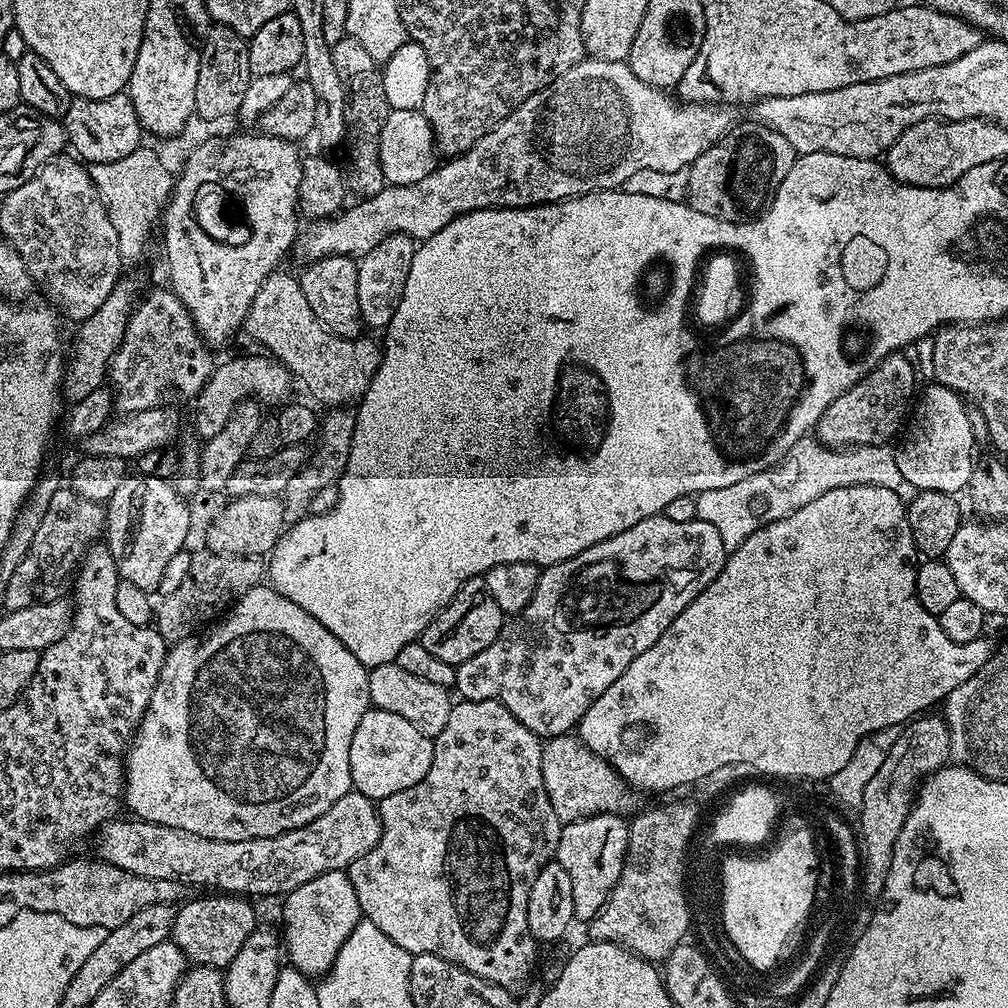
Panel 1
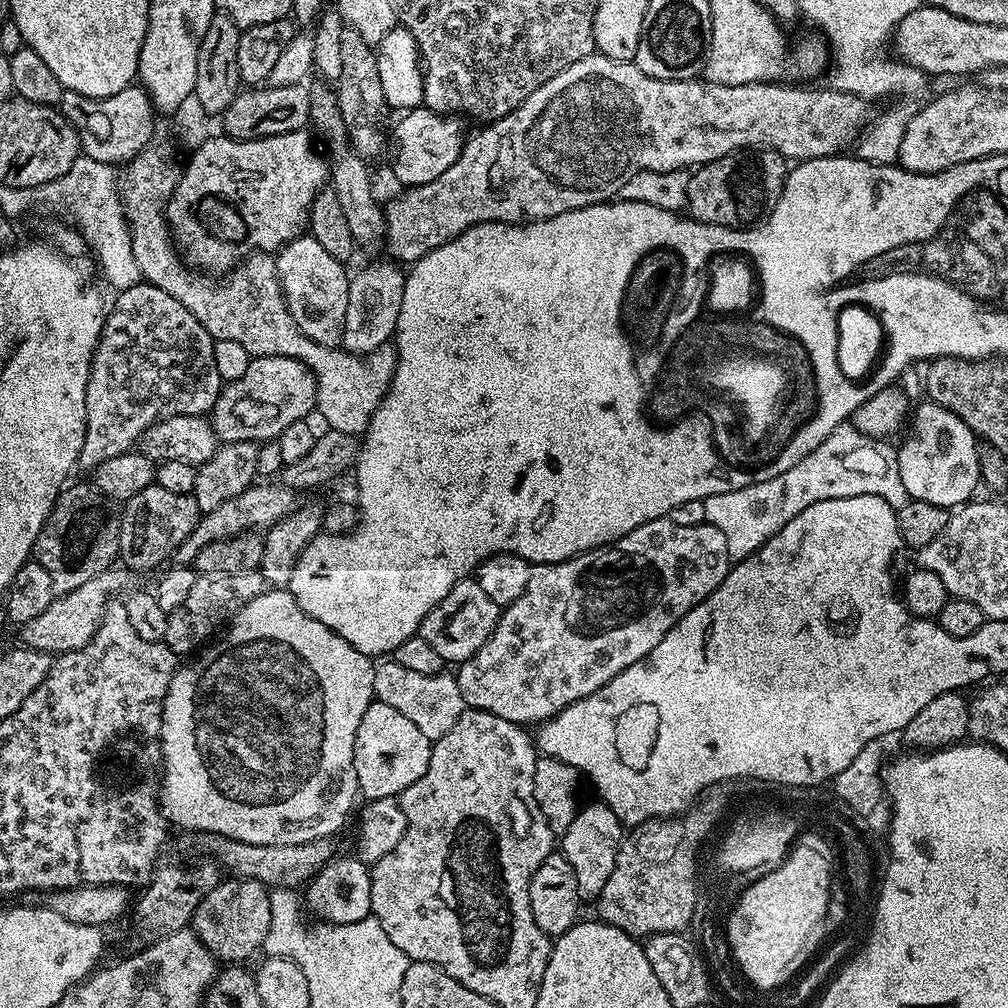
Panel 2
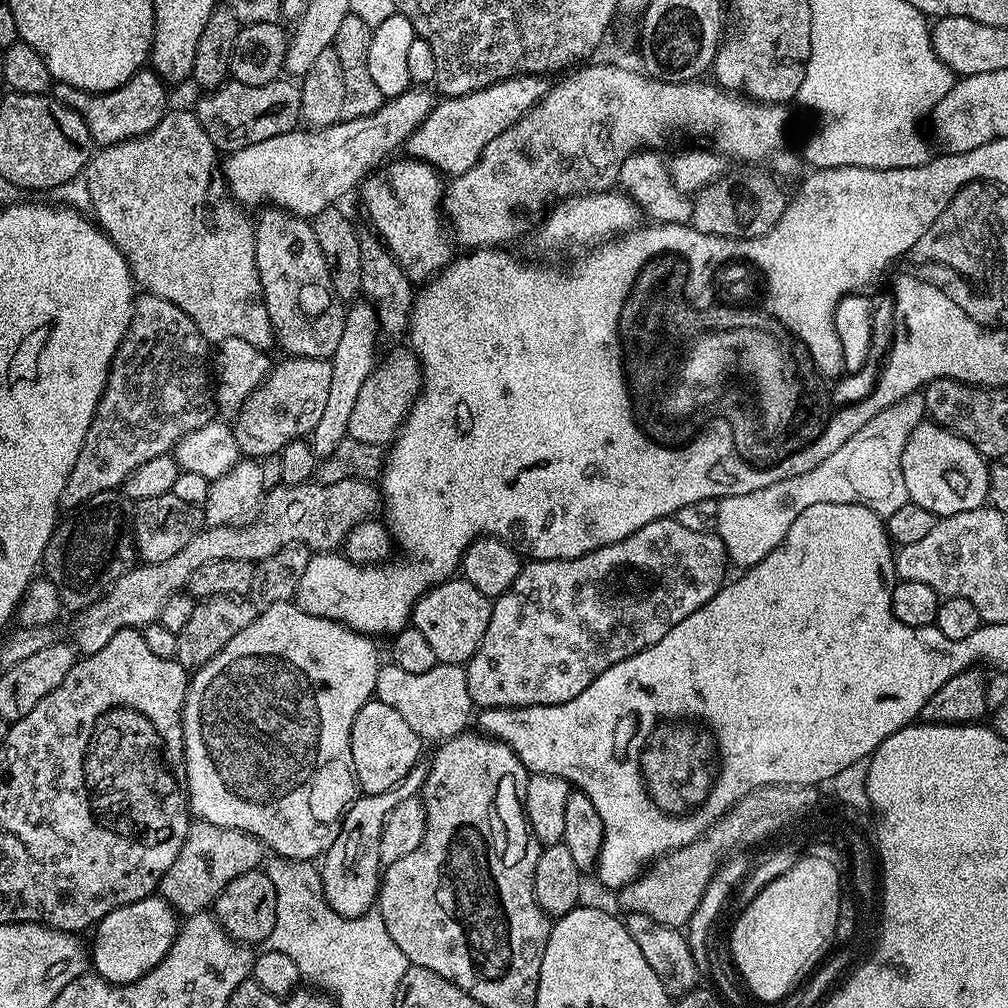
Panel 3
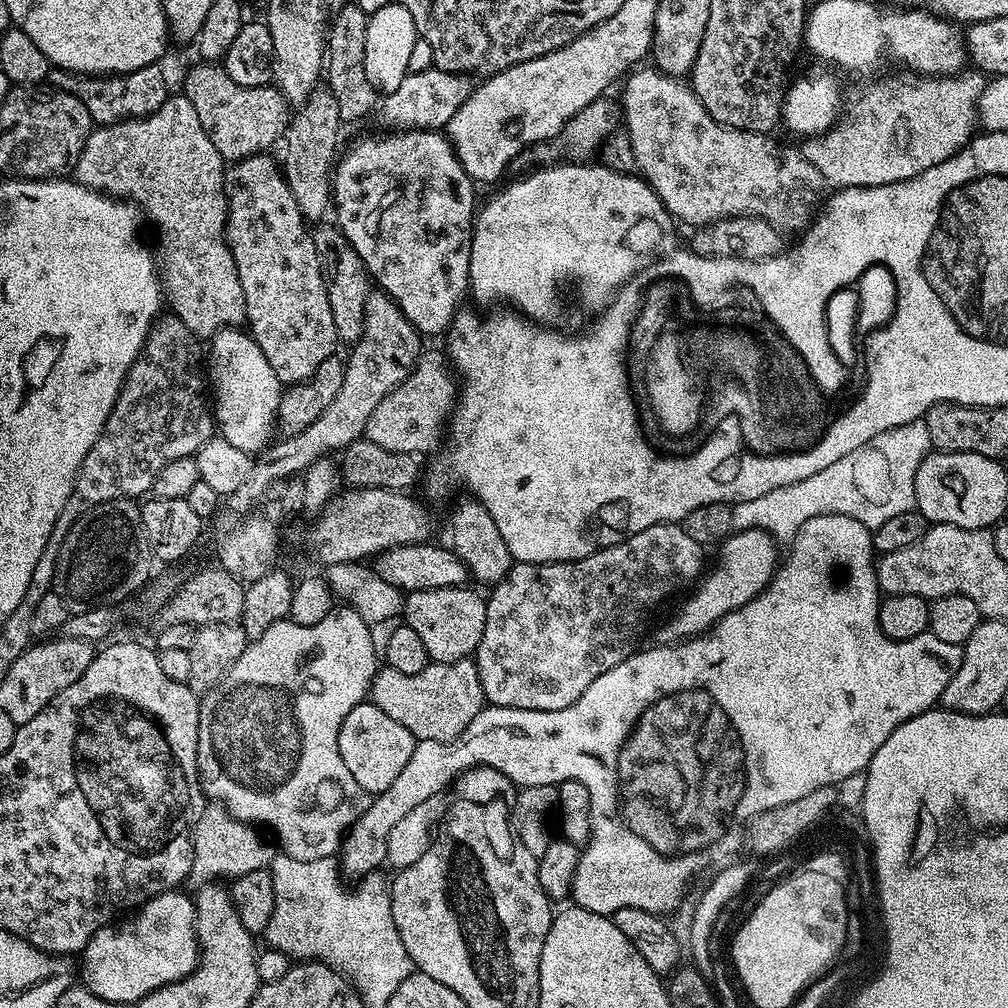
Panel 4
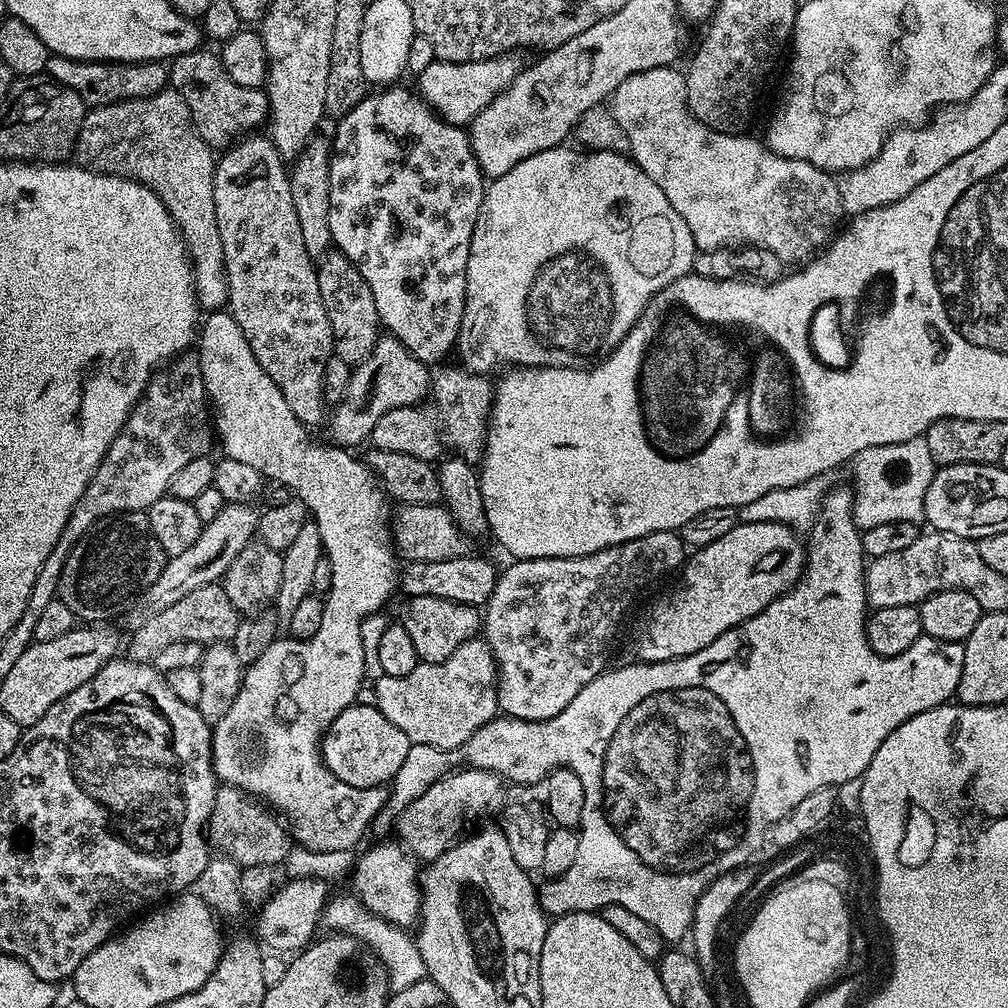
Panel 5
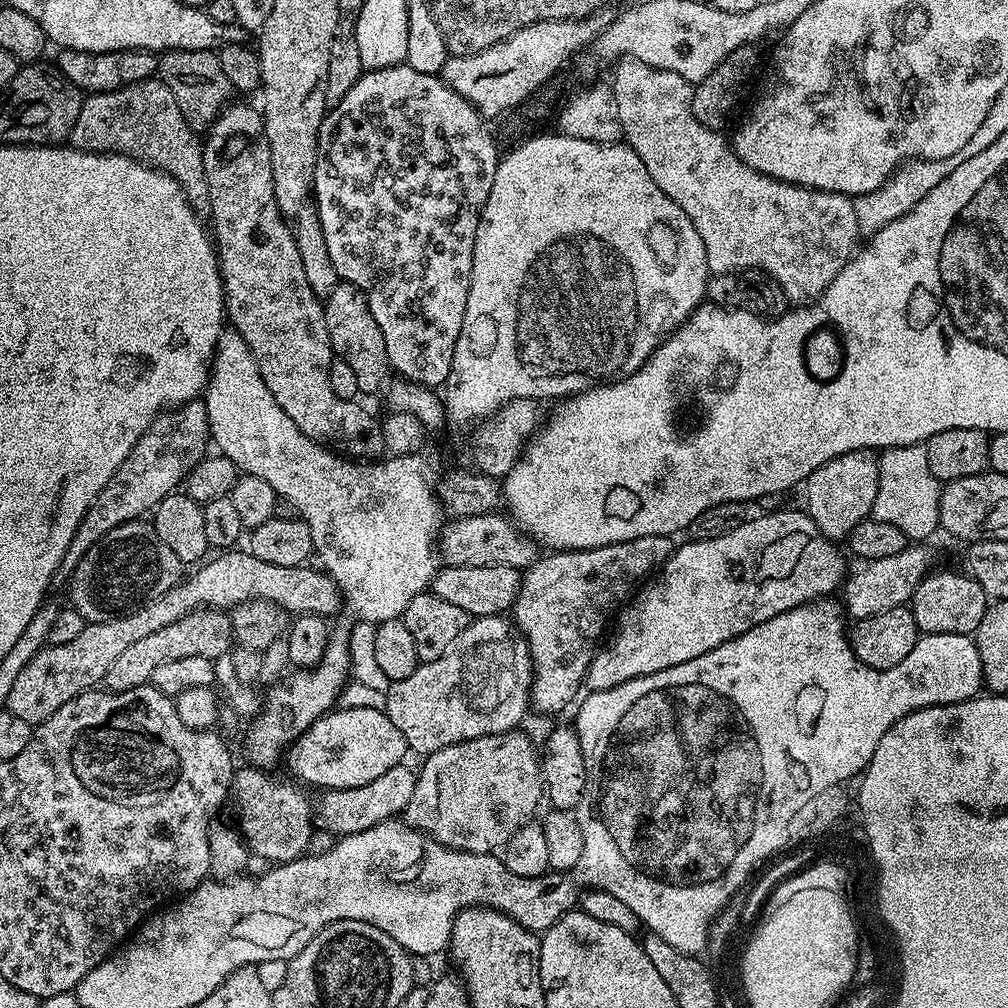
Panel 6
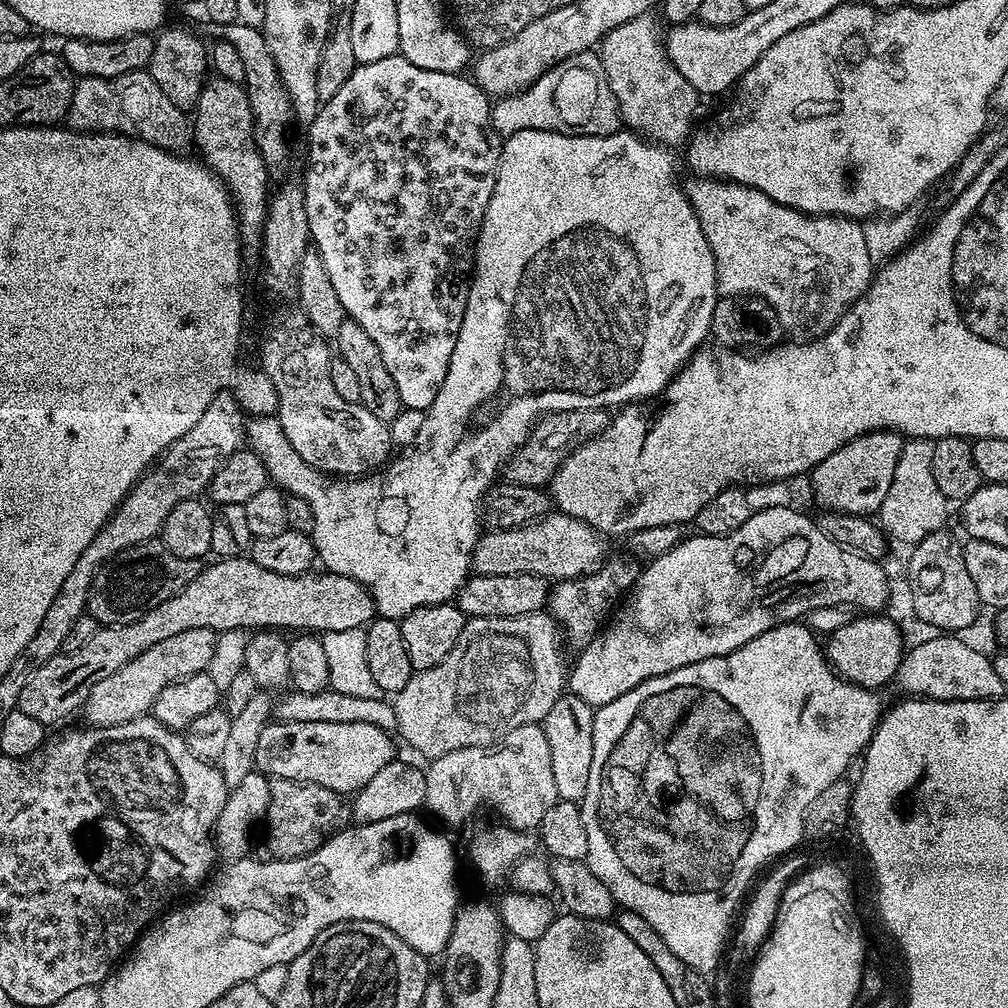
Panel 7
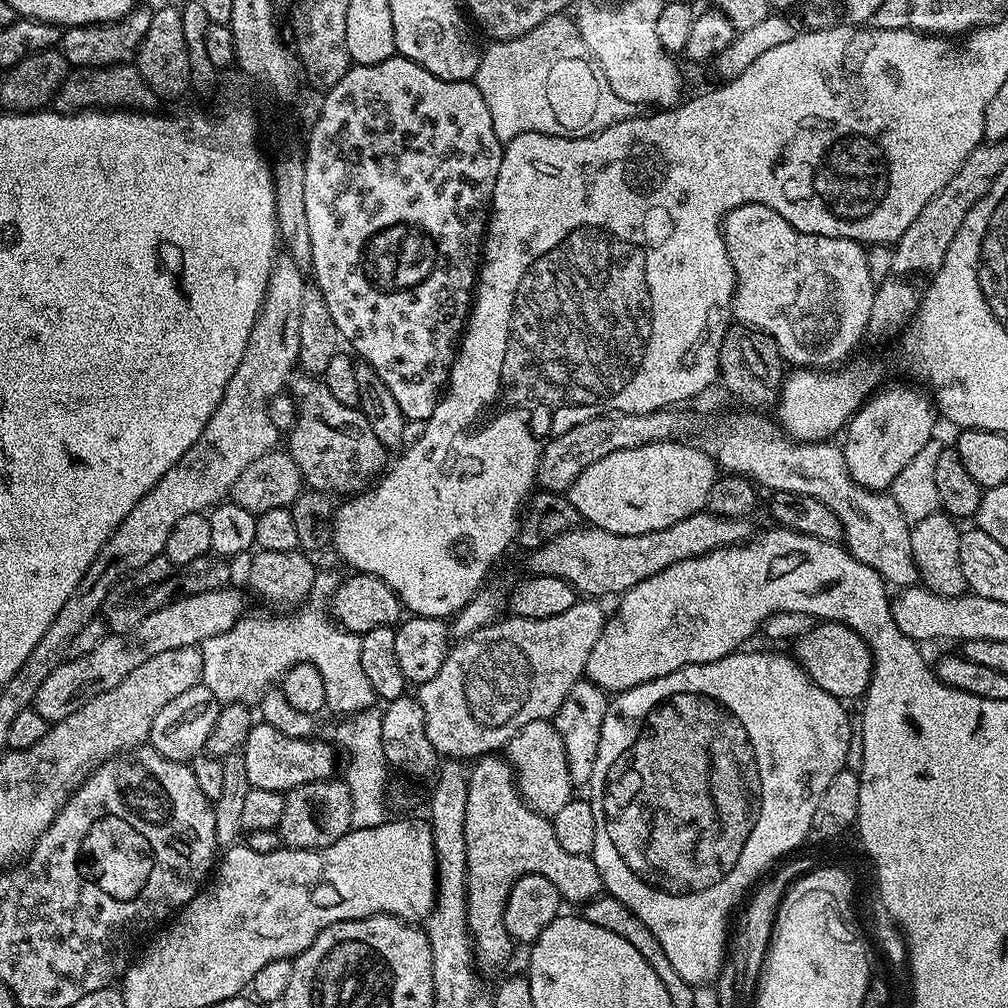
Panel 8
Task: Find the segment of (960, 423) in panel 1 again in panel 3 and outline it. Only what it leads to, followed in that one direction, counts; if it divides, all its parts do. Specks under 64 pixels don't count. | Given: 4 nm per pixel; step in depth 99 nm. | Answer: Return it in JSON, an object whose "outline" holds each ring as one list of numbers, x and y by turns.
{"outline":[[921,422,908,435,902,450,902,478,906,478,909,501,922,506,922,510,930,510,938,518,962,514,966,510,978,510,988,504,988,465,985,456,970,446,966,438,956,436,949,428,941,428,939,424,931,422]]}

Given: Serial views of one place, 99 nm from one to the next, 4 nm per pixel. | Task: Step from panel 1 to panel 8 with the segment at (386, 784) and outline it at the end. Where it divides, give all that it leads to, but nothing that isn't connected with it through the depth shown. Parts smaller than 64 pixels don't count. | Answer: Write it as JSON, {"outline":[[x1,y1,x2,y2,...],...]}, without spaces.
{"outline":[[263,722,253,723,242,749,251,787,285,794,291,788,329,779,335,773,336,754,338,758,337,749,331,743,323,744,320,738,294,738]]}

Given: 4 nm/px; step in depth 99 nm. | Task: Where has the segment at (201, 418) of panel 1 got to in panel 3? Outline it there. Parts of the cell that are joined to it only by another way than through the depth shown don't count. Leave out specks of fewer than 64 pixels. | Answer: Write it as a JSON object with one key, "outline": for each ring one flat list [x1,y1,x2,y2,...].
{"outline":[[288,356,273,367,263,382,249,394,240,409,234,431,237,446,248,458,261,458,283,452,290,442,311,437,329,400,331,359]]}

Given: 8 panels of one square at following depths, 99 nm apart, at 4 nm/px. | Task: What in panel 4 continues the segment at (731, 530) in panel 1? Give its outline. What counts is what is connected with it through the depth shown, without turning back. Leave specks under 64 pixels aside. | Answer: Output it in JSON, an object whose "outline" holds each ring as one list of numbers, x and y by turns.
{"outline":[[923,419,891,428,870,438,870,442,858,446,858,450,850,450,846,458,838,458,838,462,826,466,826,470,818,470,818,474,810,474,810,478,802,478,802,482,794,482,790,486,770,490,770,494,762,494,762,498,750,498,743,500,741,504,732,504,732,527,736,530,757,528,768,533,773,541,791,542,801,526,810,518,818,518,822,514,842,514,874,530,889,518,906,514,916,508,914,478,918,474,918,466,924,461,924,457,931,448,930,430,924,425]]}

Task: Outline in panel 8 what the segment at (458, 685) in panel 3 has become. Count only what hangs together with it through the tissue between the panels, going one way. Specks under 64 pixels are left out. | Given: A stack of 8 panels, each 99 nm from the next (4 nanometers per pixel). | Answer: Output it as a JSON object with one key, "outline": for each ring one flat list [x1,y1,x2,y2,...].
{"outline":[[584,598,565,613,541,620,512,614,453,643,446,662,442,662,442,670,418,688,418,699,426,718,426,734,437,754,444,758,486,756,507,746,522,726,552,720,562,706,562,698,570,694,570,686,584,676,586,658,590,658,590,650,594,650,594,642,598,642,598,634,604,629,606,612,596,604,599,603,595,599]]}

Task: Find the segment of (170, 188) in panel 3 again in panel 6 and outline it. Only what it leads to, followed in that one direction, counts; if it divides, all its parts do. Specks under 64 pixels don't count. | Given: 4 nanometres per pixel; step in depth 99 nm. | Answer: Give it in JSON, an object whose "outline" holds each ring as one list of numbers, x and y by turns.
{"outline":[[158,78,143,80,113,92,93,92,84,96,82,110,72,127,70,144,84,152,118,152,131,160,138,160,150,168,158,168,174,177,192,207,204,210,208,207,208,187,206,186,206,166,204,165,204,145,197,129,191,128,174,102,174,94]]}

